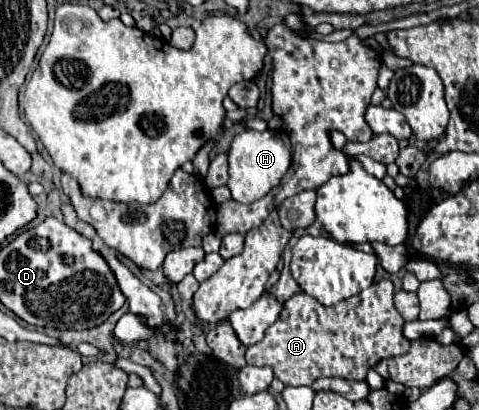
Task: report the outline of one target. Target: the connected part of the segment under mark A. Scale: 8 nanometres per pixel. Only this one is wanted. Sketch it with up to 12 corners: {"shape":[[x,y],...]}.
{"shape":[[391,280],[291,296],[247,348],[285,386],[365,380],[411,342]]}

